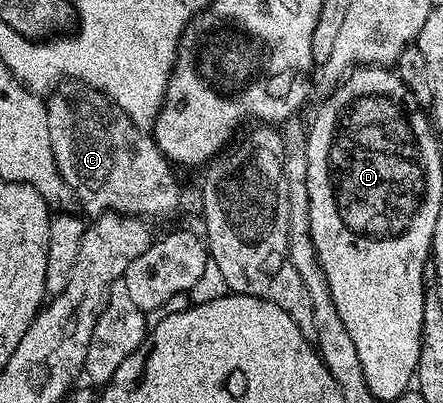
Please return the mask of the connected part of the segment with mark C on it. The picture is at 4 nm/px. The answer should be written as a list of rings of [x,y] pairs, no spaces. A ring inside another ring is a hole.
[[[63,80],[50,91],[45,99],[46,111],[48,112],[48,136],[52,139],[52,156],[56,156],[56,164],[60,168],[60,176],[70,187],[74,189],[75,199],[90,213],[90,216],[99,214],[124,214],[143,220],[150,218],[162,218],[165,214],[170,214],[178,206],[178,182],[174,179],[171,163],[158,151],[158,145],[154,143],[153,137],[143,127],[136,126],[132,119],[126,117],[109,98],[105,98],[99,90],[93,90],[92,87],[86,86],[83,82],[73,80]]]

